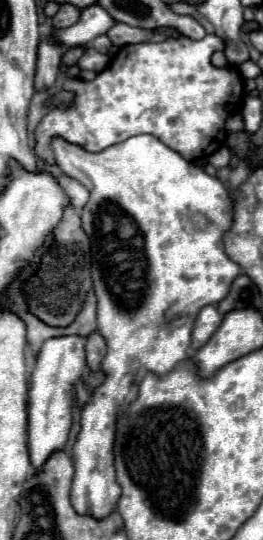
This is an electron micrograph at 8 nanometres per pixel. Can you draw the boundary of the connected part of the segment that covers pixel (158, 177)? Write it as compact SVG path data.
M150 134L132 136L96 154L72 146L62 138L54 138L52 148L60 170L90 190L90 200L82 208L82 224L92 244L92 260L96 262L92 266L92 280L98 298L98 332L106 340L106 358L100 366L104 382L92 390L92 398L84 404L80 432L72 446L74 480L70 502L76 514L102 520L116 510L122 494L114 468L118 418L136 400L146 372L166 378L178 362L188 358L192 324L200 308L226 298L234 278L242 272L224 252L224 234L232 226L234 202L216 176L206 174Z

